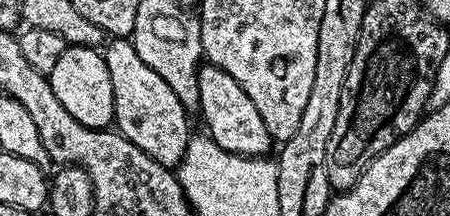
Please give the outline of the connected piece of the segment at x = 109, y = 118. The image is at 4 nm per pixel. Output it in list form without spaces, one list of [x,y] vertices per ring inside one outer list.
[[[90,45],[70,46],[61,55],[61,59],[57,59],[57,67],[53,67],[49,80],[53,87],[53,95],[57,95],[57,99],[61,99],[61,107],[65,107],[65,111],[69,111],[69,115],[73,115],[73,119],[77,119],[77,123],[90,129],[106,129],[114,122],[113,82],[109,80],[109,67],[105,67],[105,59],[98,48]]]

